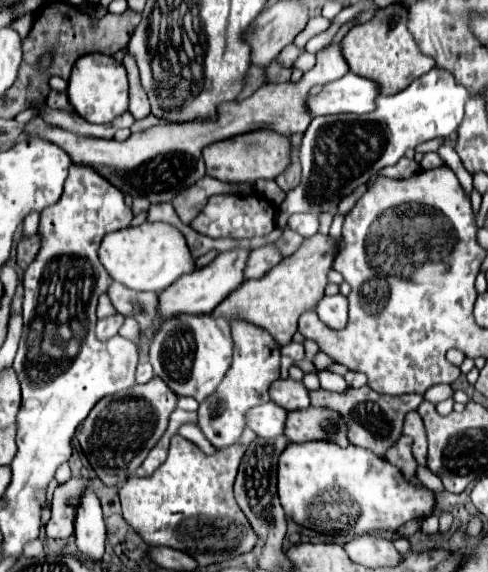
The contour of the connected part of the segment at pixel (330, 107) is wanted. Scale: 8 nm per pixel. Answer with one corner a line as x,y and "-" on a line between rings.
346,73
342,79
328,83
318,97
310,97
310,115
336,113
370,113
376,109
374,99
380,97
380,85
356,73

